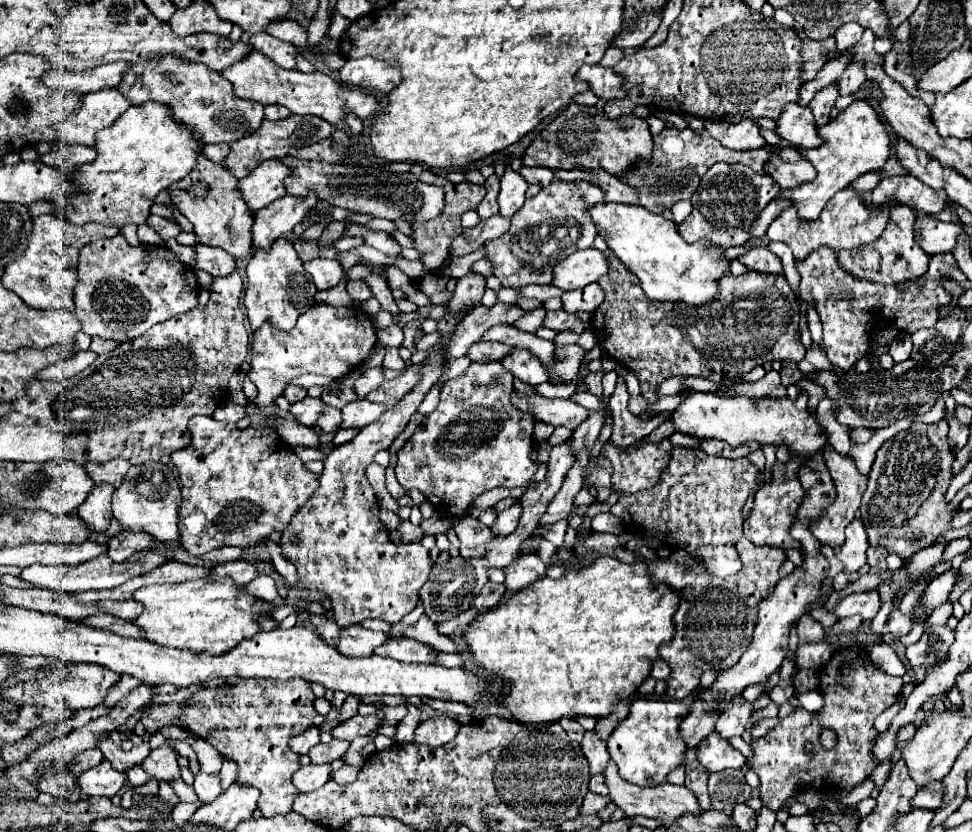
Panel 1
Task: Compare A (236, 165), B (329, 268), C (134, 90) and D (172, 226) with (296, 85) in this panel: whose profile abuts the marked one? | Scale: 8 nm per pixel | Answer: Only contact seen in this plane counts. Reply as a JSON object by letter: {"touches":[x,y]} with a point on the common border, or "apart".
{"A":{"touches":[313,115]},"B":"apart","C":{"touches":[236,94]},"D":"apart"}

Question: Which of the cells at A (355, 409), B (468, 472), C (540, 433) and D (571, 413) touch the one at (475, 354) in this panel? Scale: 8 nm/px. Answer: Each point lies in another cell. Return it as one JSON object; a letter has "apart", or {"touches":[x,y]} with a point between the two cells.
{"A":"apart","B":{"touches":[487,361]},"C":"apart","D":"apart"}

